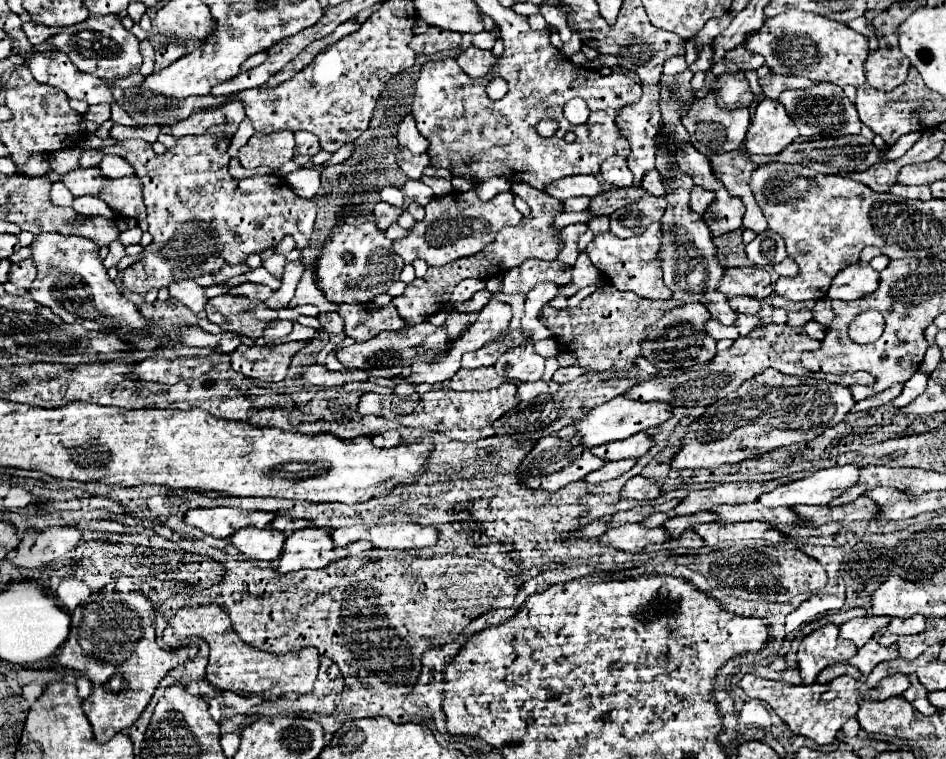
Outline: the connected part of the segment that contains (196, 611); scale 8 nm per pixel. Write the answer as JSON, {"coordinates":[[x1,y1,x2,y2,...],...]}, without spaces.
{"coordinates":[[219,604,183,606,169,620,163,632,163,642,169,648,179,648,187,644,191,636,203,638,211,648,209,664,207,664,207,680,219,690,229,690,243,696,261,696,261,698,277,698,287,692,307,694,313,690,313,682,319,670,317,648,309,646,289,654,269,654,245,644,229,626,231,626,231,620]]}

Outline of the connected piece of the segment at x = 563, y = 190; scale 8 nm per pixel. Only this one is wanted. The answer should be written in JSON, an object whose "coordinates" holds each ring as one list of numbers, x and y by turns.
{"coordinates":[[565,176,565,178,559,178,555,182,551,182,549,186,543,188,545,194,553,196,555,200,567,200,571,196,597,196,603,192,601,184,597,182,595,176]]}

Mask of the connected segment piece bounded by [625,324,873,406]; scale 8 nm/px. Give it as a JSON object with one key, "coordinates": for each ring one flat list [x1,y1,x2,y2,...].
{"coordinates":[[767,324,765,328,759,328,757,332,753,332,751,336,735,340,729,350,721,352,721,356,715,356,699,372,641,380,625,396,635,396,635,400,661,400,661,402,669,402,673,406,711,406,717,400,725,398,729,392,735,392,745,380,761,374,767,368,775,368,775,370,779,370,783,374,791,374,791,376,813,376,813,378,821,378,821,380,829,380,829,382,847,386,847,388,853,384,865,384,865,386,873,384,873,376,869,376,867,372,853,372,853,374,839,374,839,376,809,372,801,364,801,352,817,350,817,348,821,348,821,342,809,338,805,328,793,328,787,324,783,324,783,326]]}

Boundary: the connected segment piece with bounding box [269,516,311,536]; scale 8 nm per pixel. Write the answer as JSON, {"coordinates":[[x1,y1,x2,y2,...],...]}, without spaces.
{"coordinates":[[277,516,269,526,275,528,275,530,281,530,285,536,289,536,289,534,293,534,295,530,301,530,301,528,305,528,305,526,311,526,311,522,309,522,309,520,297,520,297,518,293,518,293,516]]}

